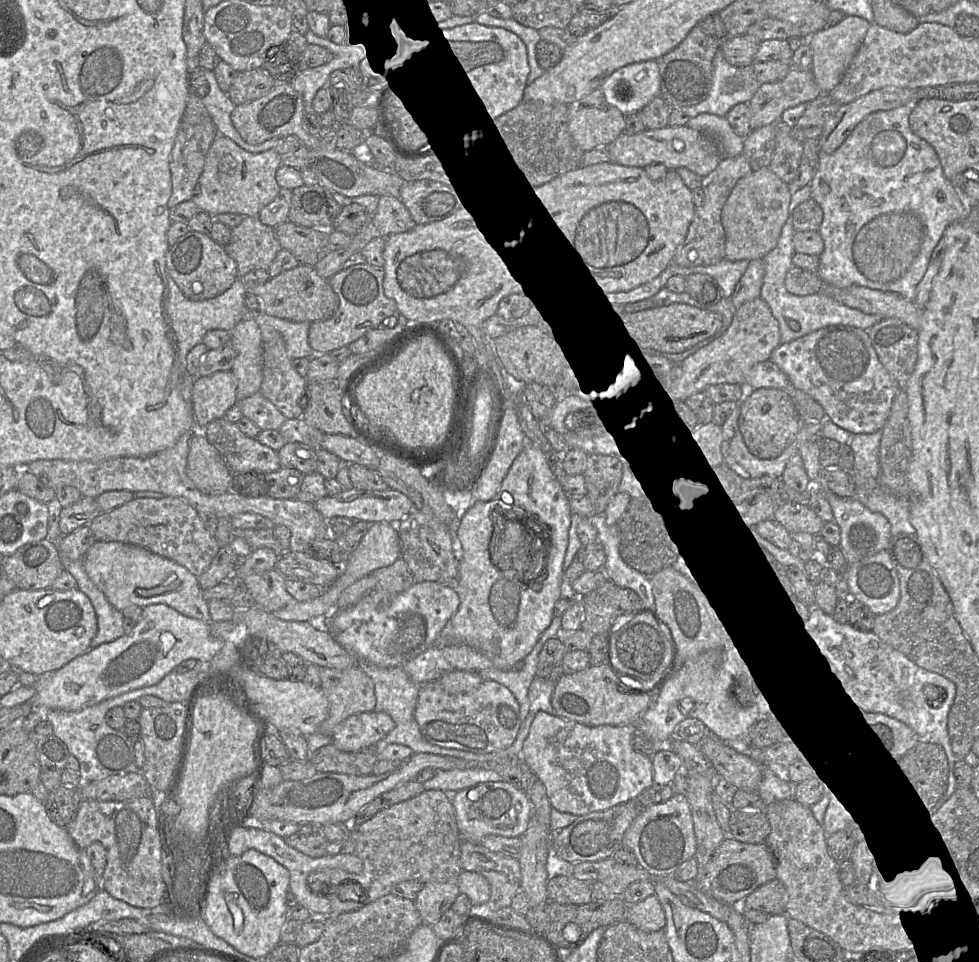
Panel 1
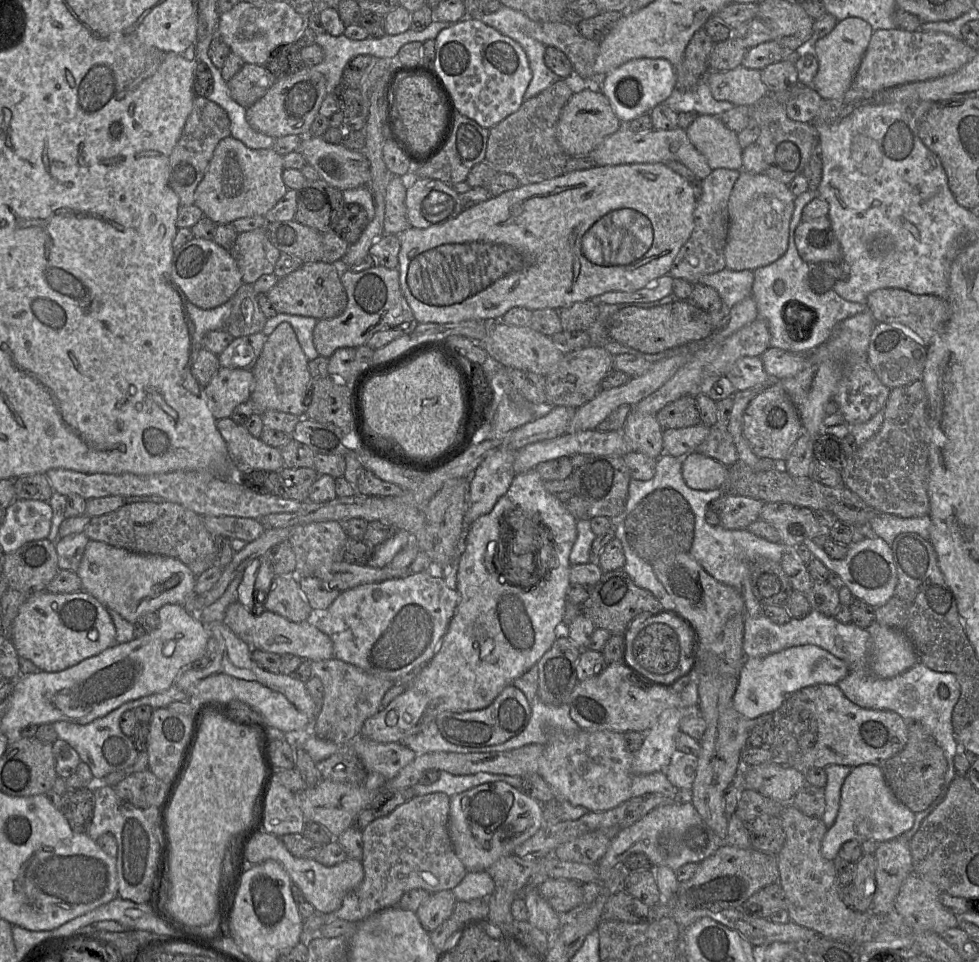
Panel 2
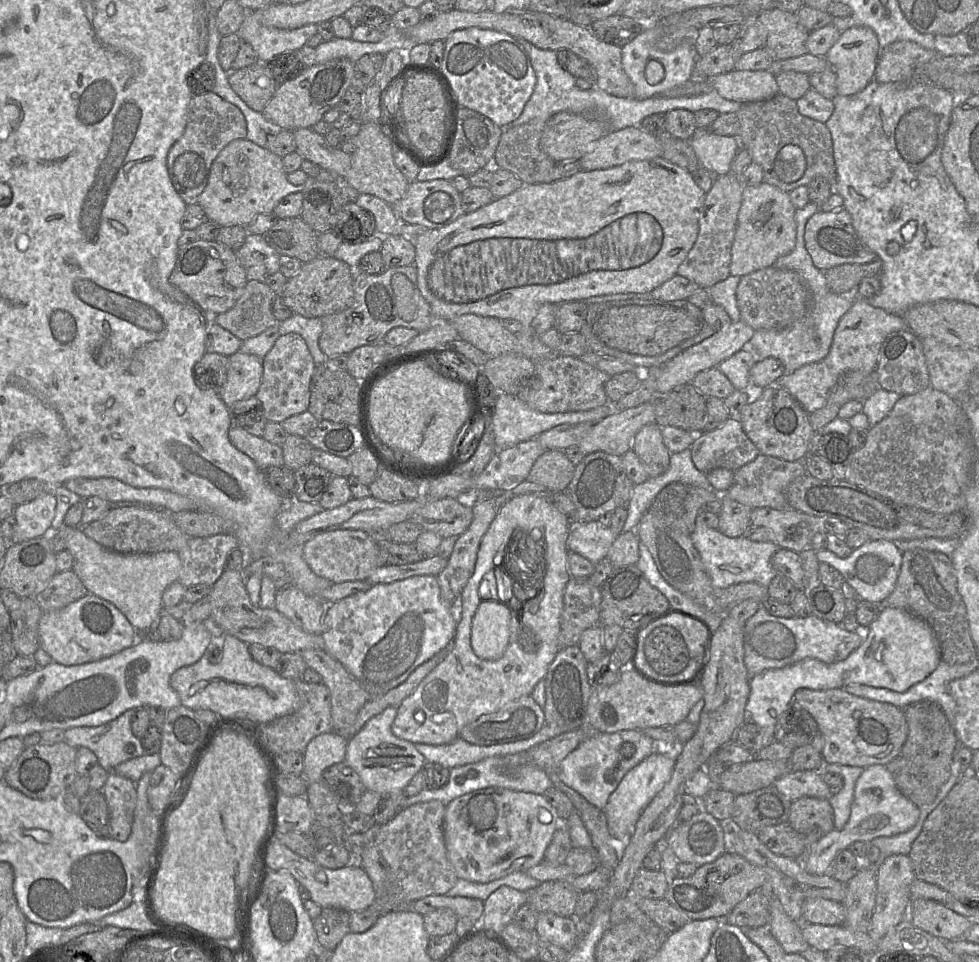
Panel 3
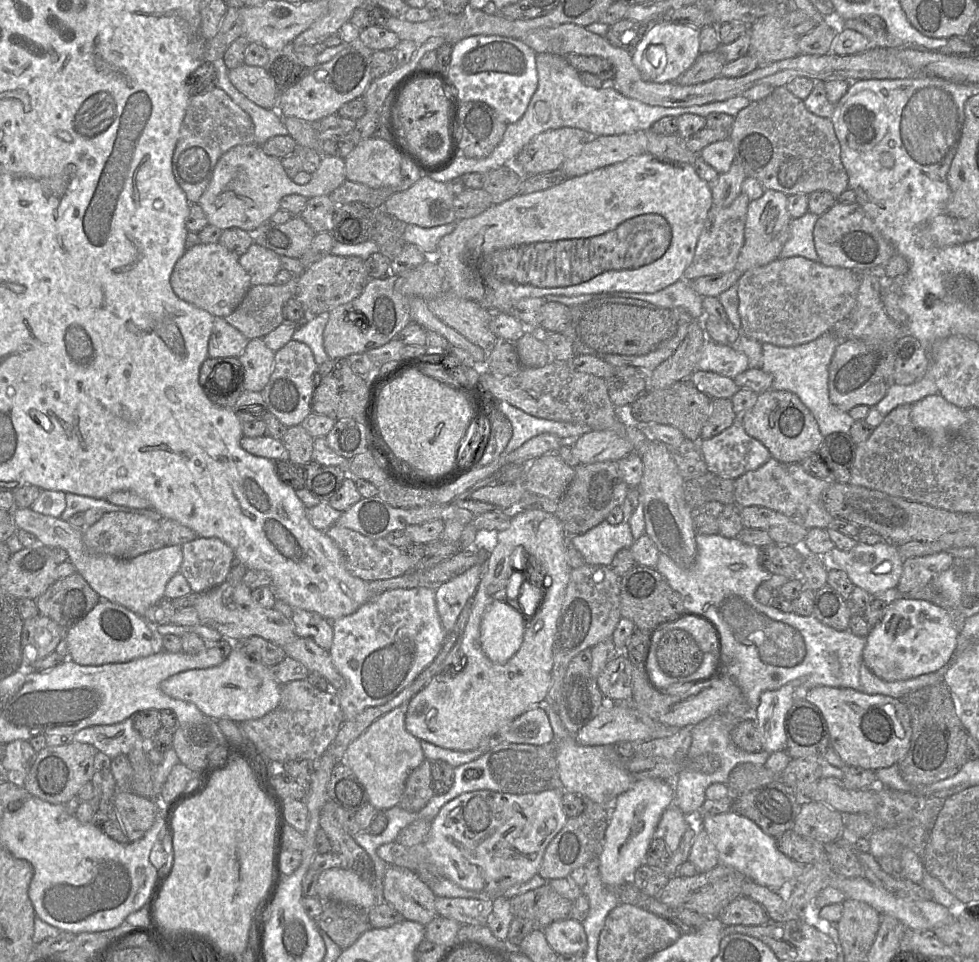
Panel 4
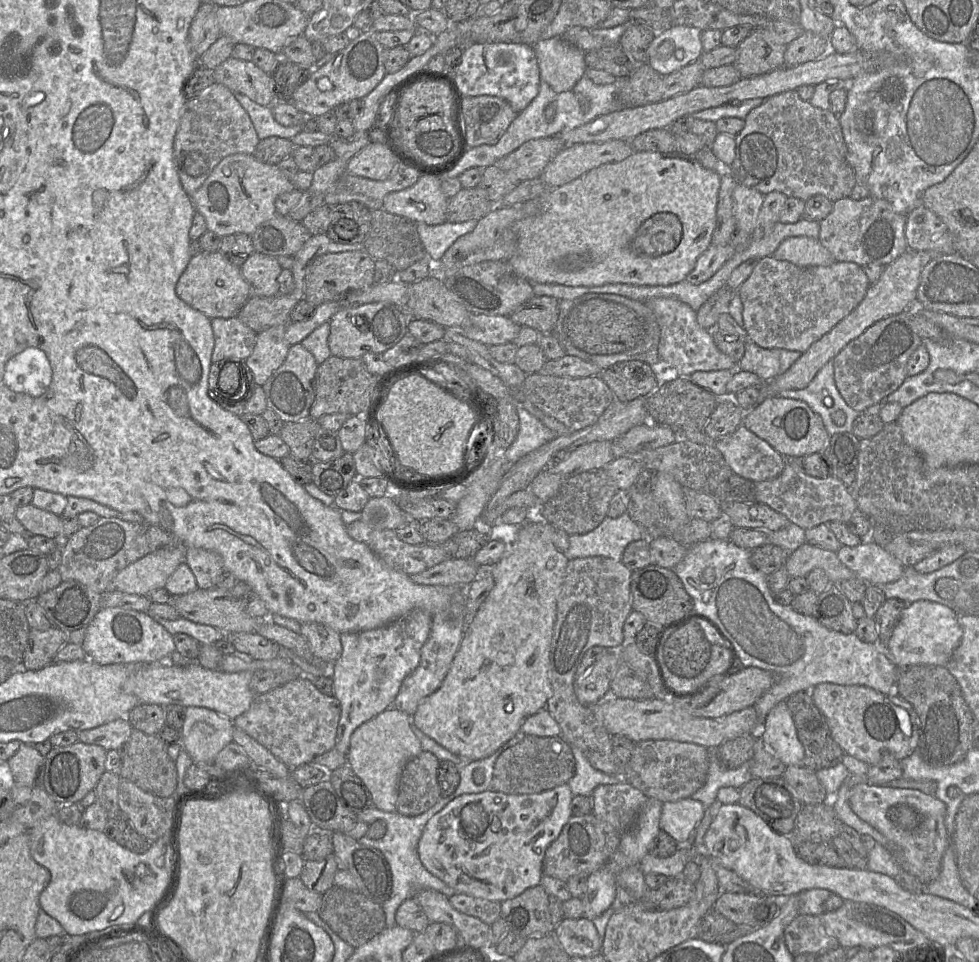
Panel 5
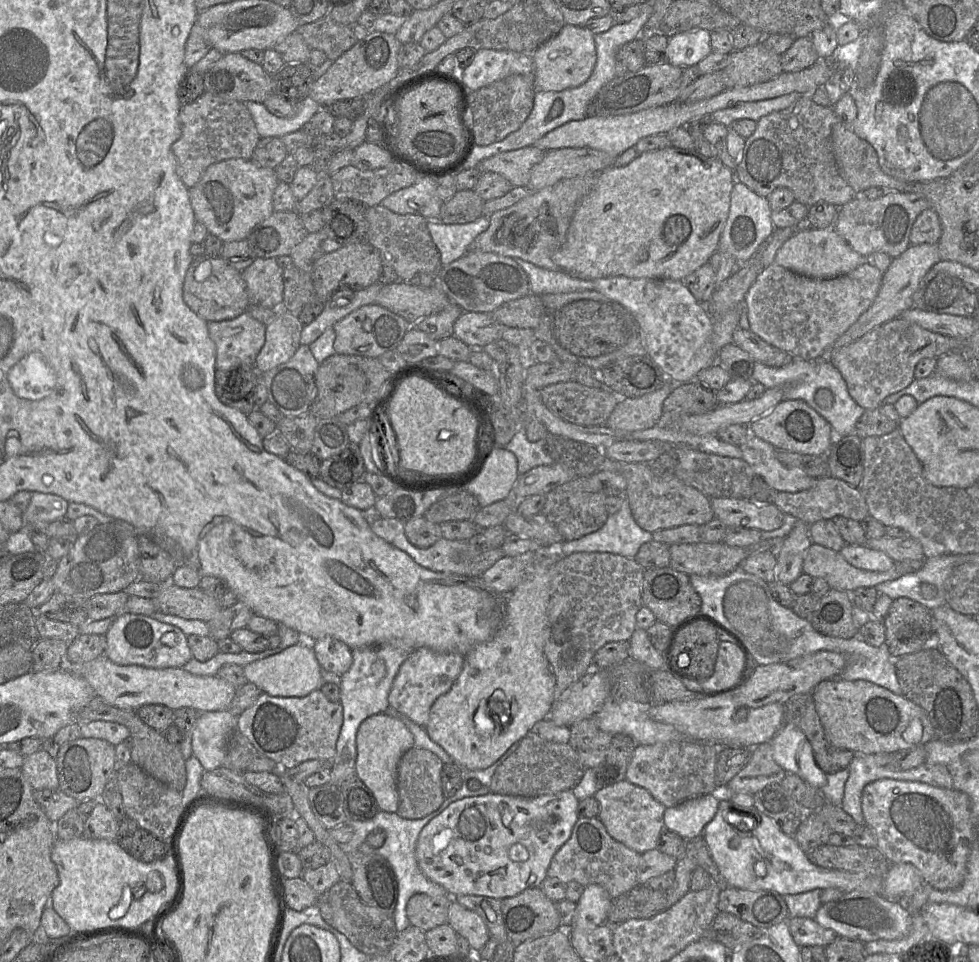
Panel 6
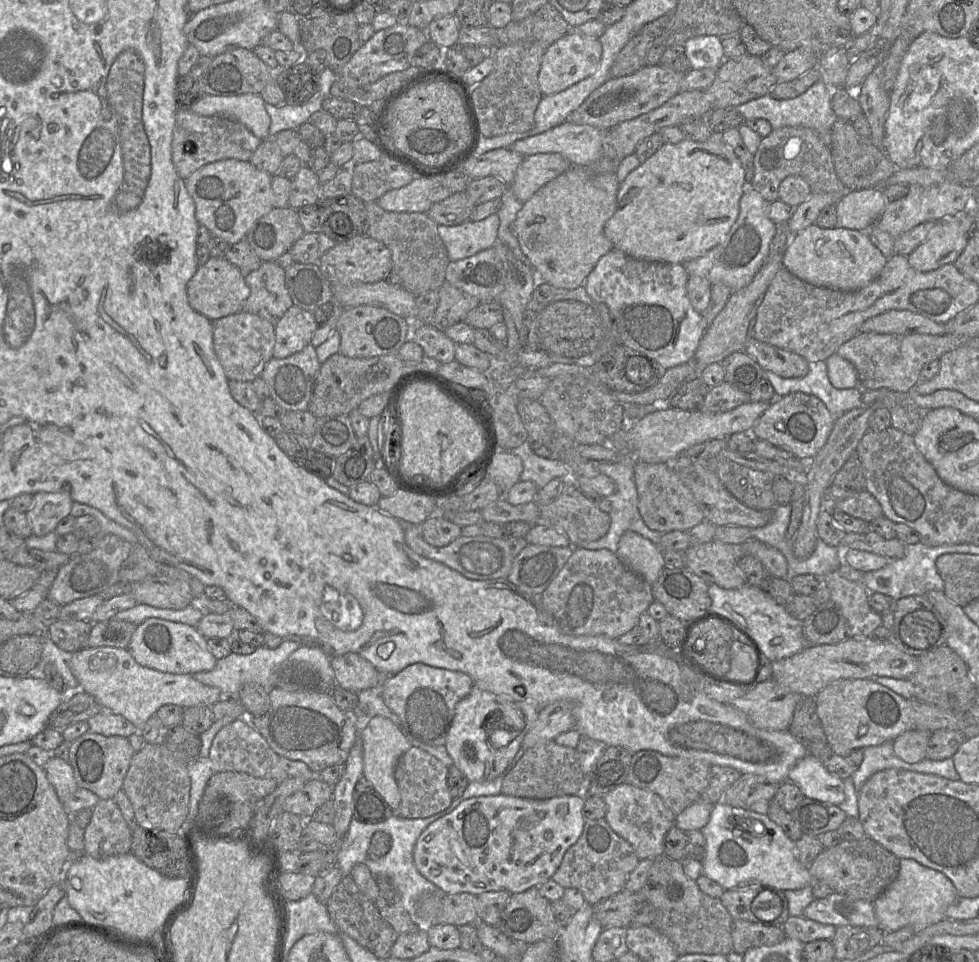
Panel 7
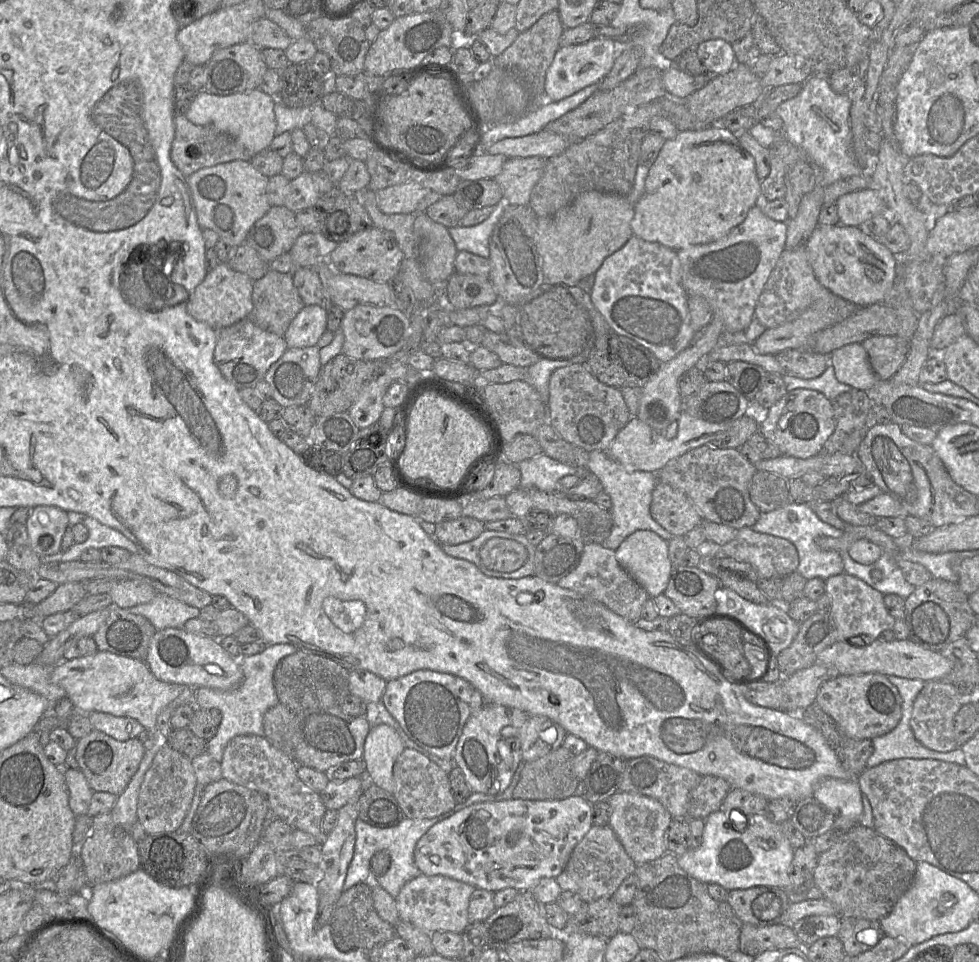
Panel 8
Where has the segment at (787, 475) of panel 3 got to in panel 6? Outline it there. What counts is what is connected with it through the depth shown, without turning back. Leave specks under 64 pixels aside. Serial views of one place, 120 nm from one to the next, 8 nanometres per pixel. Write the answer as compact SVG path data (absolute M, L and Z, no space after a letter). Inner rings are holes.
M830 476L816 479L815 485L808 490L796 493L777 492L773 504L784 514L791 515L809 526L820 520L832 520L837 516L859 522L869 516L866 501L859 489Z

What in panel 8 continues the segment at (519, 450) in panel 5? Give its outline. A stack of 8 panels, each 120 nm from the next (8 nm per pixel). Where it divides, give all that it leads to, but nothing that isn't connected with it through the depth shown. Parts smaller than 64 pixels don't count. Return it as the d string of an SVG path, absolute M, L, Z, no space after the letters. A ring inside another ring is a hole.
M545 453L517 464L521 472L520 487L545 492L559 491L559 480L579 473L578 468L561 463Z

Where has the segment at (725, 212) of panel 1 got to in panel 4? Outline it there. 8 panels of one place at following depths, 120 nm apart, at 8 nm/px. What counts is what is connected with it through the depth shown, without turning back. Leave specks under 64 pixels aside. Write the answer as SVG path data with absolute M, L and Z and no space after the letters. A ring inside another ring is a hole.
M765 190L760 198L749 201L744 229L744 244L734 269L744 273L779 258L781 249L790 237L792 218L787 209L787 197L780 191Z

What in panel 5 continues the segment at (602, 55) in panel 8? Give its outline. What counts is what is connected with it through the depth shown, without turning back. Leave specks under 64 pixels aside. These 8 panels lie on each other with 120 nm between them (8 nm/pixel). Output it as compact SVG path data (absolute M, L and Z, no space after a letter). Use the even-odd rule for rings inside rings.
M561 36L540 39L533 49L540 79L557 93L571 91L586 73L585 53Z

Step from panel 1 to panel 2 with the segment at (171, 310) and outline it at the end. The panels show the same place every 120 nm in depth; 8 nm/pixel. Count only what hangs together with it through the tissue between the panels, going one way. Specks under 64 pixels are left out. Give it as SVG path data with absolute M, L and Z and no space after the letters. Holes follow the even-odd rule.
M232 298L212 309L202 309L188 300L186 310L194 324L196 341L202 343L204 336L208 332L222 329L230 315L231 308Z

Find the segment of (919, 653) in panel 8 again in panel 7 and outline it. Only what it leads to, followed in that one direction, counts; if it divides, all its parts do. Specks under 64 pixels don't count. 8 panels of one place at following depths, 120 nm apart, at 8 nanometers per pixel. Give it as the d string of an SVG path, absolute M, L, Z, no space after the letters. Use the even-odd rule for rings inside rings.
M847 638L837 644L808 646L790 658L775 663L771 679L803 697L815 697L825 686L837 680L873 679L881 676L909 679L917 667L918 657L904 653L890 641Z

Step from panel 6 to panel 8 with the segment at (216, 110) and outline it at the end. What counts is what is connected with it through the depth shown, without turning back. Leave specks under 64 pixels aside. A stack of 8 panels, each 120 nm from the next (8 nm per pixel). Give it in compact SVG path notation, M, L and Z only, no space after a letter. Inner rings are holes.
M175 115L175 136L172 141L170 157L176 168L188 177L202 168L215 166L234 160L249 160L248 152L230 135L211 126L195 125L184 115Z

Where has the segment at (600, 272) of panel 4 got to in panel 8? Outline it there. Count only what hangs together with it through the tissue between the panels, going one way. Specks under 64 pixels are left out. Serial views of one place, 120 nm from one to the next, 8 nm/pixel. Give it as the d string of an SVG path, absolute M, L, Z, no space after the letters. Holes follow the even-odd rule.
M720 124L679 131L675 138L665 141L656 160L649 166L644 194L634 204L631 228L634 236L678 251L724 237L742 223L748 211L761 201L761 180L756 174L755 160L736 134Z

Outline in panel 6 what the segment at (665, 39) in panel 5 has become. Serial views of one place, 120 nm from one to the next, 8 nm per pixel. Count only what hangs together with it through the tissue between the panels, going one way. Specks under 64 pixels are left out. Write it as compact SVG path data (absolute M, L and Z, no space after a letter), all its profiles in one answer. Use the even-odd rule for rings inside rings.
M695 29L670 37L666 57L673 66L696 66L711 52L711 32Z

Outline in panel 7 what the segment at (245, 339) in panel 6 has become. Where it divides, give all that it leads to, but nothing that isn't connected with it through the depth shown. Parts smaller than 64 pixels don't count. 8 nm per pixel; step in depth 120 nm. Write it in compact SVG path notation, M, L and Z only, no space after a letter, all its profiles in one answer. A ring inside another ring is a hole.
M240 311L212 321L213 348L228 380L252 382L273 358L275 324L258 315Z

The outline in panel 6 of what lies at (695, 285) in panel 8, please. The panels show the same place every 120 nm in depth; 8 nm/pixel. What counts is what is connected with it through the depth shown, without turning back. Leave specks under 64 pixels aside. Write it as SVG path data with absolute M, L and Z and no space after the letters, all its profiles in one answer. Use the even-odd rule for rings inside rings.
M736 181L731 192L729 215L720 235L718 250L731 255L739 264L750 261L761 249L761 244L767 241L776 229L771 214L772 210L765 197L755 194L747 186Z

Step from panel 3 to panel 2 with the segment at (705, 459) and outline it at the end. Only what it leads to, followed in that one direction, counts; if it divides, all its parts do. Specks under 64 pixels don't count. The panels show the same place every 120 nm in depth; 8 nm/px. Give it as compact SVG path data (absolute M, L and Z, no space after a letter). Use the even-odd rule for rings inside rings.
M716 425L708 437L697 447L699 454L712 458L726 467L738 462L738 453L727 425Z

